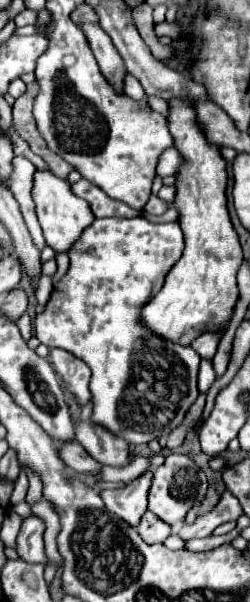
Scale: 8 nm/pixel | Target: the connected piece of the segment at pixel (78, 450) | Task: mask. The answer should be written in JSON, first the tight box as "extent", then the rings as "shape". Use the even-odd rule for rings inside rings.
{"extent":[57,440,101,472],"shape":[[[77,440],[71,442],[57,442],[59,446],[59,456],[63,460],[63,464],[73,470],[73,472],[95,472],[101,468],[99,462],[95,462],[85,450],[83,446],[79,446]]]}

